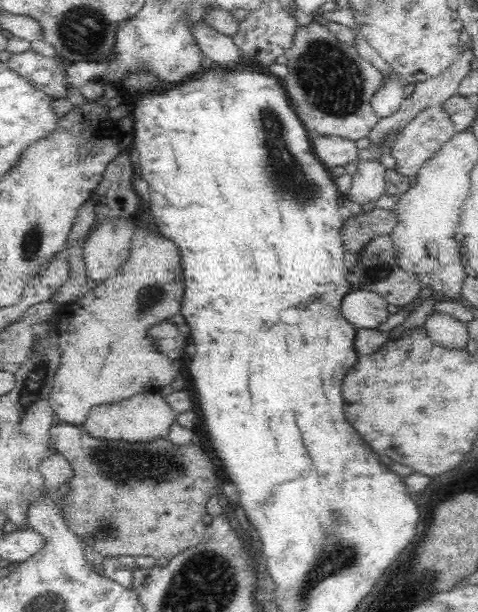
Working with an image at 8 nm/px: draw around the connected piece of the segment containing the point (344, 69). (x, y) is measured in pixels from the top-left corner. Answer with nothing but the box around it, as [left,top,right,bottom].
[284,22,389,142]

